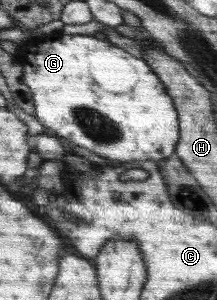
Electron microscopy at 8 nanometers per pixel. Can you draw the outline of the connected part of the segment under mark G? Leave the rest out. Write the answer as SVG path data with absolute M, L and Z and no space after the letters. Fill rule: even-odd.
M62 31L37 36L20 46L19 51L19 55L22 55L19 61L24 68L22 78L32 92L36 118L45 128L54 130L58 137L83 146L105 159L110 158L110 162L116 160L116 163L128 160L154 160L160 163L175 152L180 133L178 113L166 87L144 59L138 60L117 45L110 44L110 41L98 39L94 35L65 35ZM92 66L128 70L128 80L122 78L122 82L130 82L132 88L118 94L104 90L90 74Z

